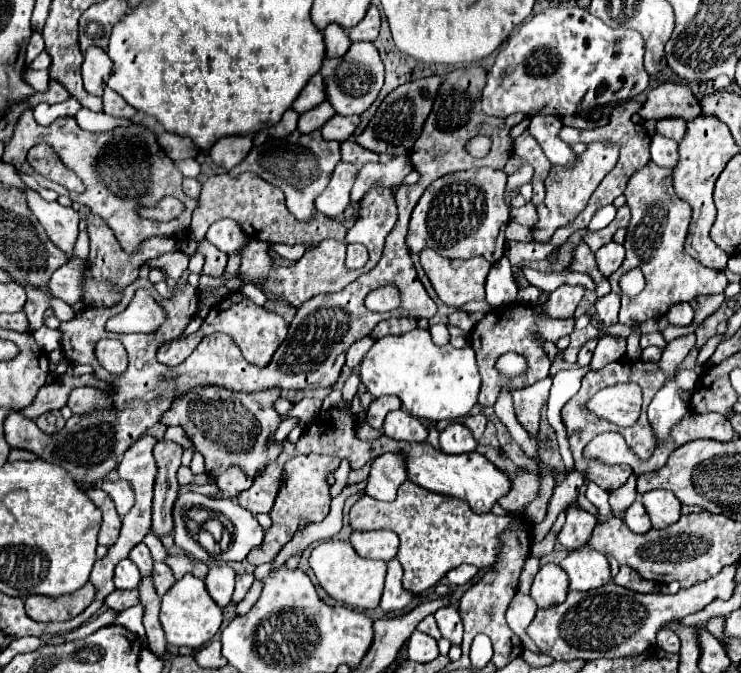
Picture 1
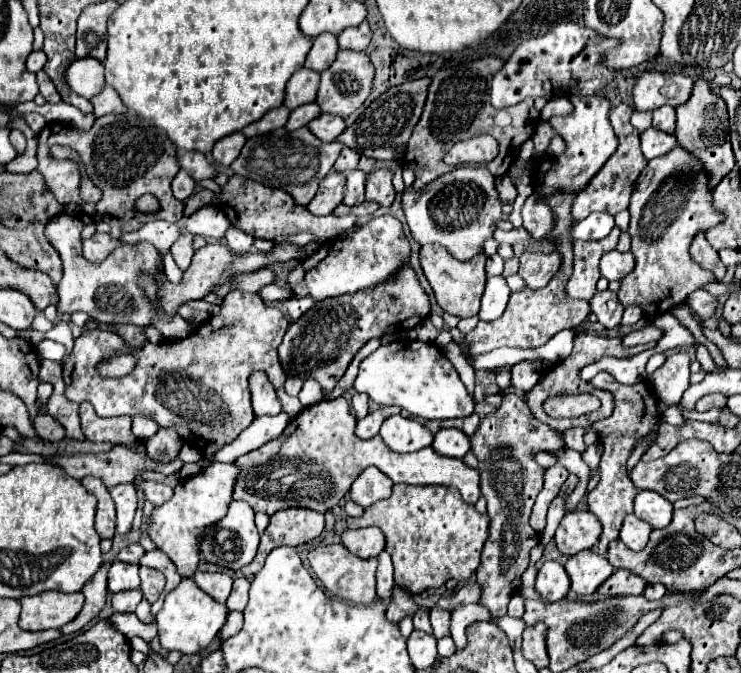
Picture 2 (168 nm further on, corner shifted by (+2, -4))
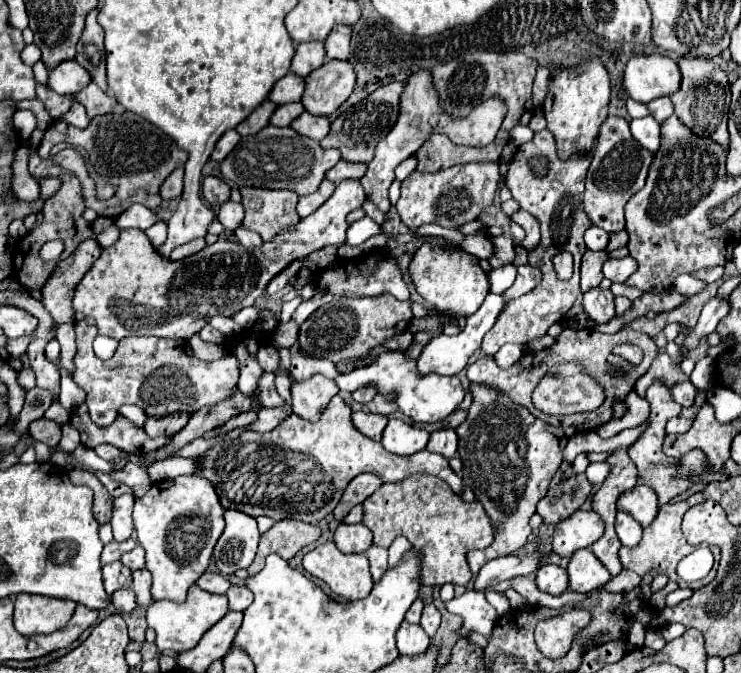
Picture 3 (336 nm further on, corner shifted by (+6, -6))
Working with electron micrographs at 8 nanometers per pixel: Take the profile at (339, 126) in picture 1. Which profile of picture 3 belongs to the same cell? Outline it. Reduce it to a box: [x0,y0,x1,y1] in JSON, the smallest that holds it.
[290,113,330,141]

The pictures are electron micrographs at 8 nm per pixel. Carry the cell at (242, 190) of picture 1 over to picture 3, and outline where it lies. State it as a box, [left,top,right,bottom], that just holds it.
[240,187,300,241]

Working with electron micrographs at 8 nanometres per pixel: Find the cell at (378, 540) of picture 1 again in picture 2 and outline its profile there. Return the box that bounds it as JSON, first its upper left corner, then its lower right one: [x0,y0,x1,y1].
[342,527,386,559]

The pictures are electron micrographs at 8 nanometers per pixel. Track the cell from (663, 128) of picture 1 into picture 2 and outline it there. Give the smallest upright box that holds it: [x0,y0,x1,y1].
[654,105,676,133]

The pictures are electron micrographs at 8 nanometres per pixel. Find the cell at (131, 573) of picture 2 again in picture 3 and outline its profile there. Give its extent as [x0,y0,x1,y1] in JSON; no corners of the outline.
[102,561,132,595]

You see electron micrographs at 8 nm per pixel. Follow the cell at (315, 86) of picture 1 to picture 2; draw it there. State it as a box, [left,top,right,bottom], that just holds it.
[284,69,320,109]

